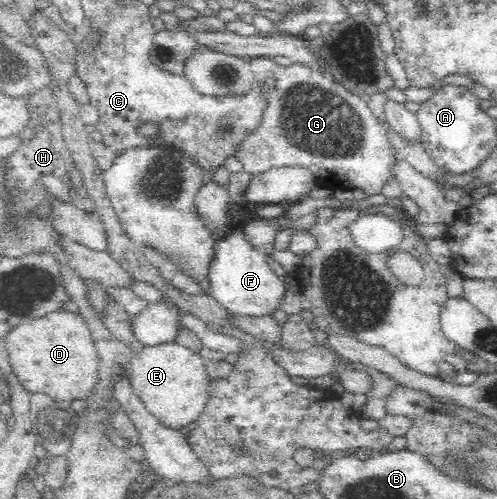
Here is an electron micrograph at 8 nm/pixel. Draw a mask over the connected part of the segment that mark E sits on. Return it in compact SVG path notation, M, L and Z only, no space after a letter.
M178 342L147 346L129 361L131 383L135 393L143 400L147 411L163 427L175 431L197 423L209 401L210 378L204 359L190 352Z

